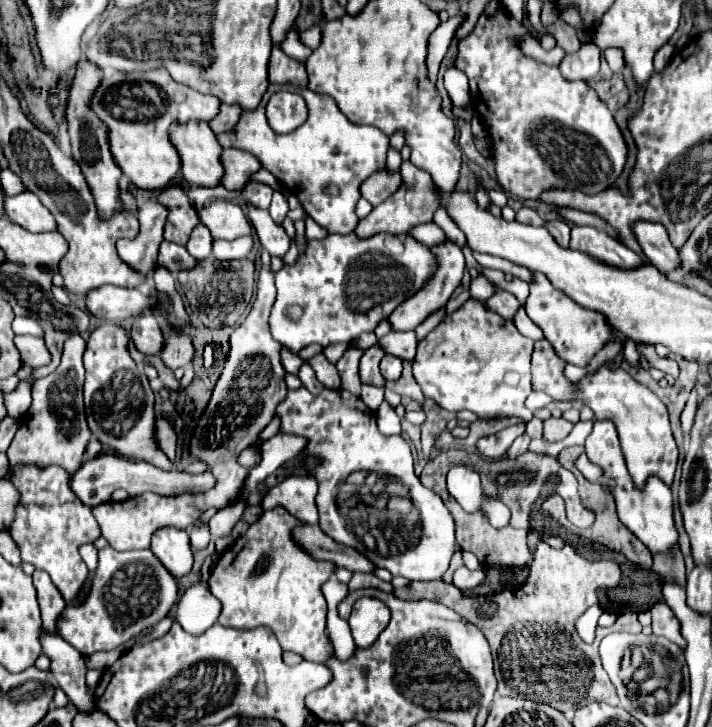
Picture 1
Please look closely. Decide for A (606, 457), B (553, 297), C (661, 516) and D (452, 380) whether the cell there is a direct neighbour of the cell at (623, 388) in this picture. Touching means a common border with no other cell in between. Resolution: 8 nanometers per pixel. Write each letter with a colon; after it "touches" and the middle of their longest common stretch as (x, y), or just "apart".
A: touches (619, 445)
B: touches (555, 350)
C: touches (647, 478)
D: touches (530, 367)

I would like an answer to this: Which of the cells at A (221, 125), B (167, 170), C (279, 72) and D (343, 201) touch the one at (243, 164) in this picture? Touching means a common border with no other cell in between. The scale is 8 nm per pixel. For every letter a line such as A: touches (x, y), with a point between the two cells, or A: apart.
A: apart
B: apart
C: apart
D: touches (247, 151)

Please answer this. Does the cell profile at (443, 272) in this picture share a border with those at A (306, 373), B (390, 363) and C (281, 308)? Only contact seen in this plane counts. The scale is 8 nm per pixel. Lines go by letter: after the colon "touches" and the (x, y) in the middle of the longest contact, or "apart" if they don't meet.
A: apart
B: apart
C: touches (422, 287)

